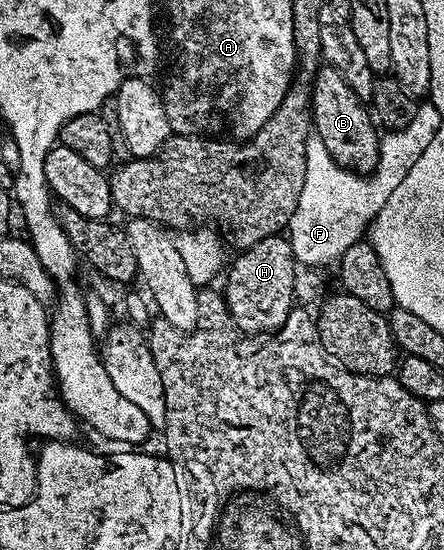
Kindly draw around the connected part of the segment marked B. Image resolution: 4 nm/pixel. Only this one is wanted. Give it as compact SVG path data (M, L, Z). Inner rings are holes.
M322 66L313 79L312 127L319 131L331 157L341 167L360 175L367 175L376 168L379 161L380 138L379 127L371 114L370 108L343 81L343 73Z

